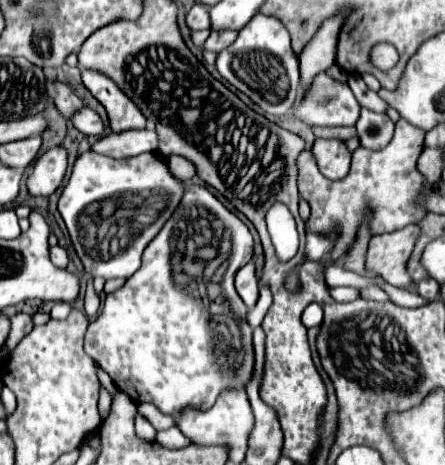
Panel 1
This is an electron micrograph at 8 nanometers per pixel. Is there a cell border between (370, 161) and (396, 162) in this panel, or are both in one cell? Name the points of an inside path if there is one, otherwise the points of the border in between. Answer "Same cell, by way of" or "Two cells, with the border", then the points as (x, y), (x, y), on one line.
Same cell, by way of (382, 170)

